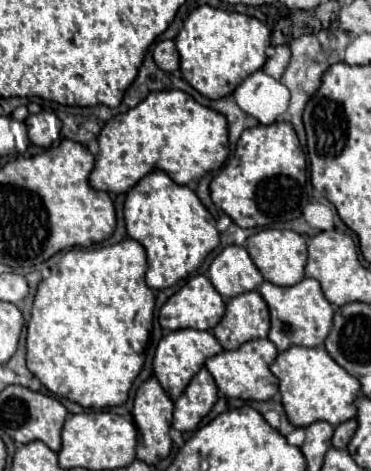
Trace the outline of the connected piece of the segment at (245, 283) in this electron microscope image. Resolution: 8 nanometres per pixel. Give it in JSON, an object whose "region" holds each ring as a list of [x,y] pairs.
{"region":[[[227,246],[211,262],[209,280],[223,298],[233,298],[261,286],[263,276],[243,246]]]}

